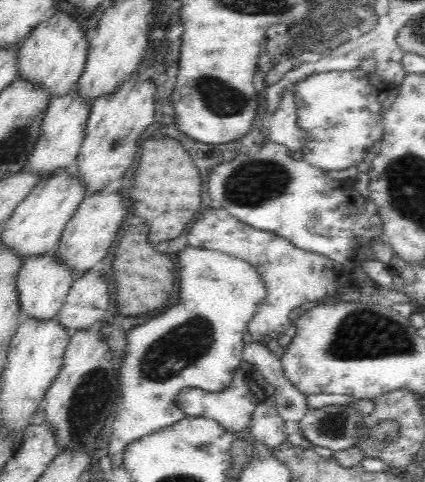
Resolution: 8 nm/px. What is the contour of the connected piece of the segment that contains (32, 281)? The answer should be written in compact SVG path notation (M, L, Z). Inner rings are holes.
M54 253L42 254L42 256L24 260L16 275L16 290L22 320L23 318L32 320L54 320L57 318L61 306L67 299L73 280L70 271L55 259Z

